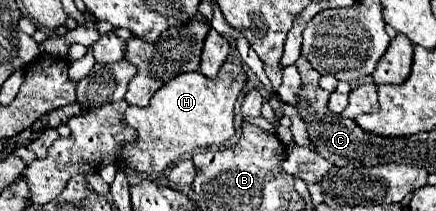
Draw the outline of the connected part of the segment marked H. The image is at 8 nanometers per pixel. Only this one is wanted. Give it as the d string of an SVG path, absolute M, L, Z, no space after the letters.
M226 61L214 79L208 79L200 71L190 71L170 79L164 87L160 87L154 97L150 99L148 107L128 107L126 123L138 131L134 143L128 143L120 155L120 163L132 167L142 173L162 173L170 163L178 161L180 157L192 153L194 149L208 149L226 145L234 135L234 103L242 89L248 85L246 71L242 65Z

